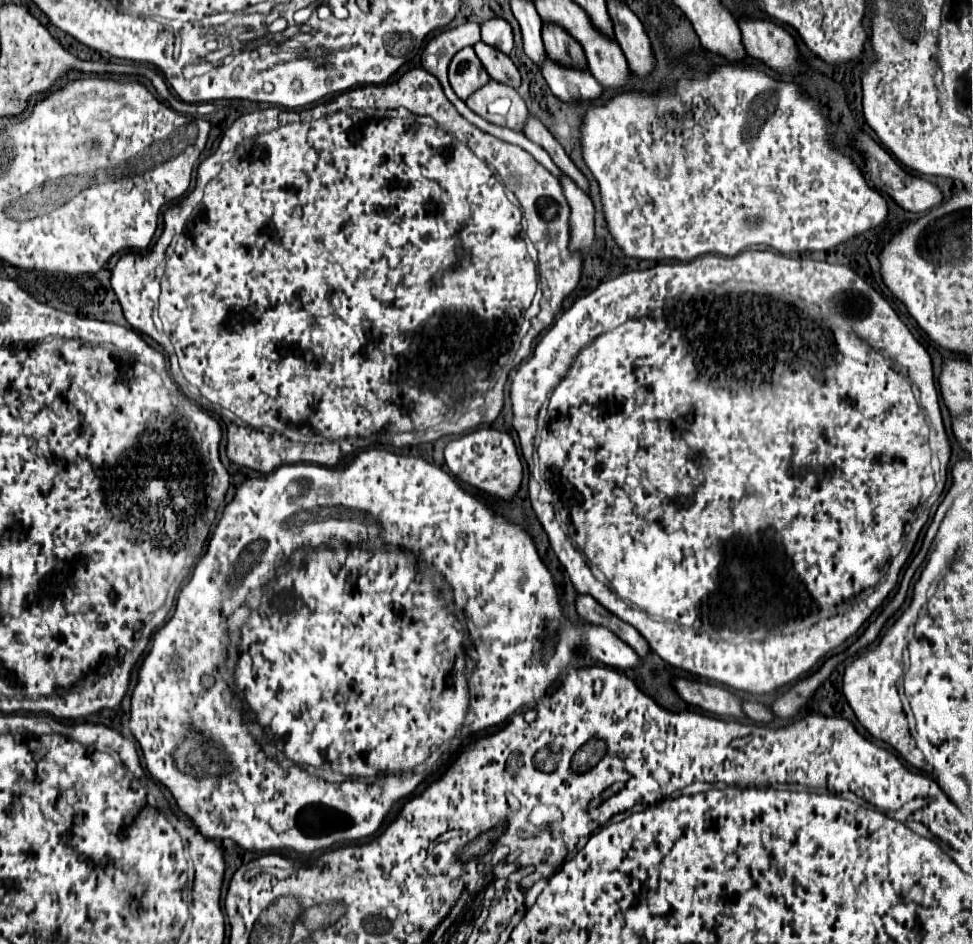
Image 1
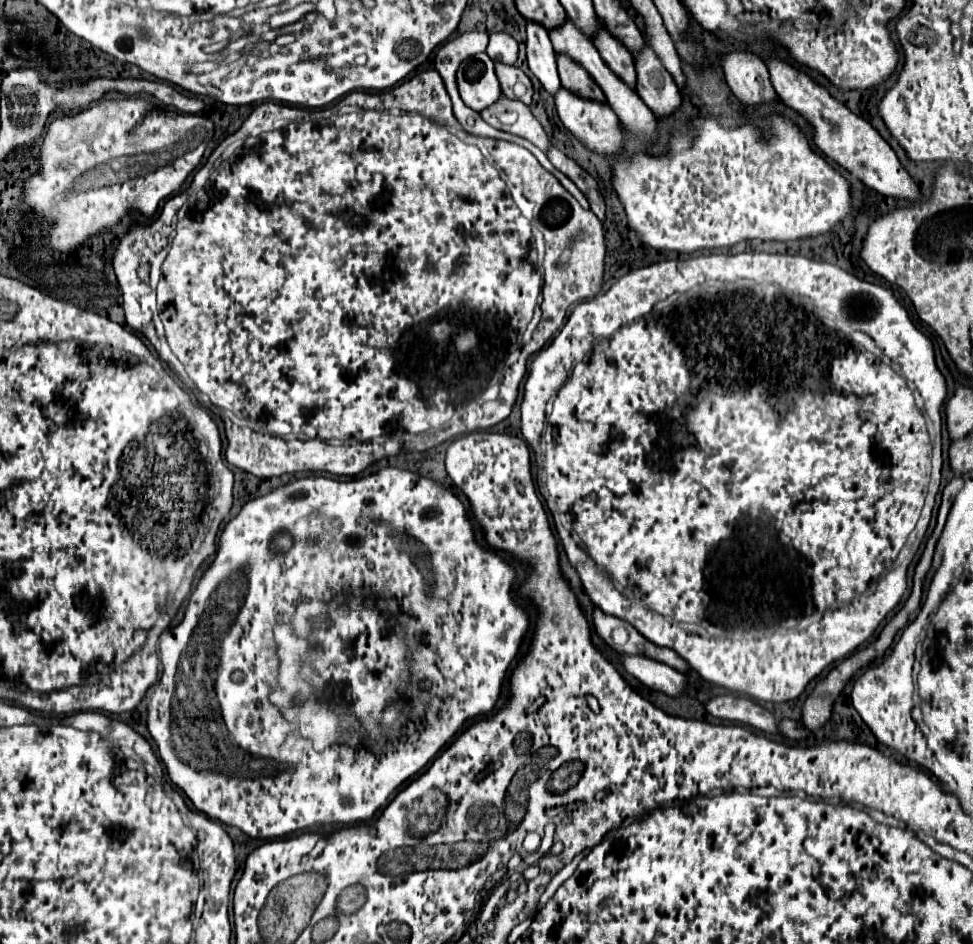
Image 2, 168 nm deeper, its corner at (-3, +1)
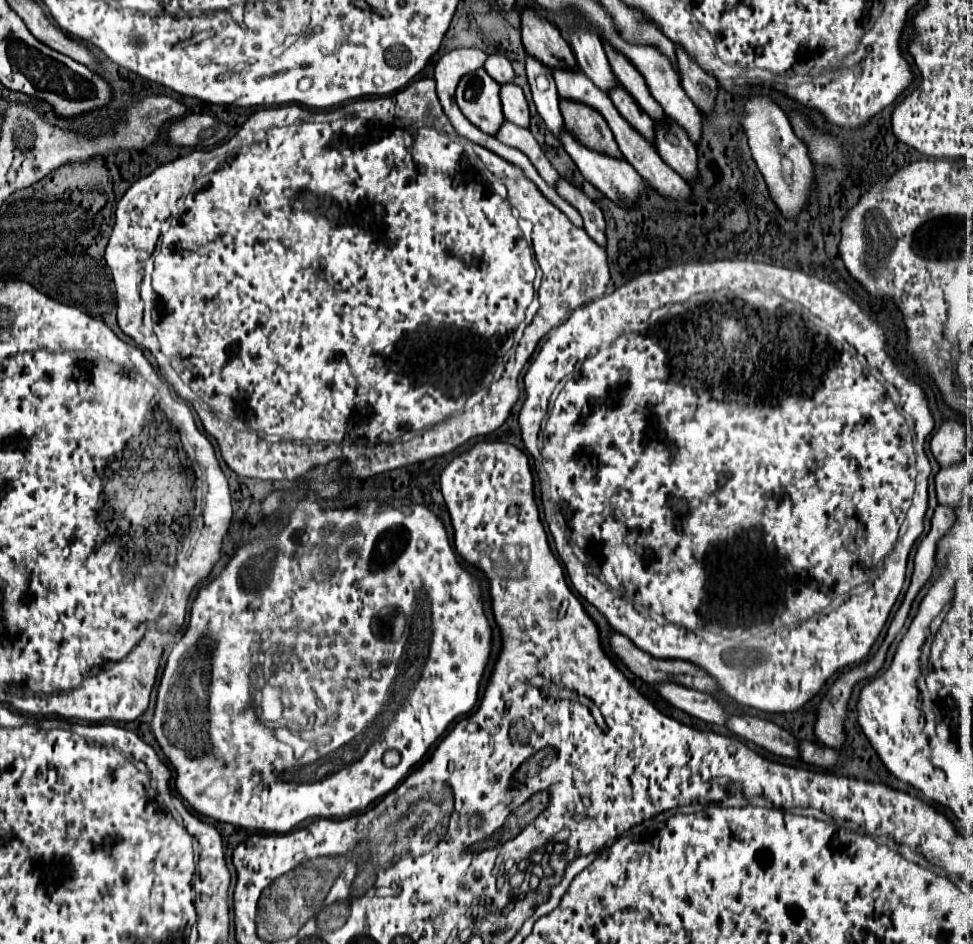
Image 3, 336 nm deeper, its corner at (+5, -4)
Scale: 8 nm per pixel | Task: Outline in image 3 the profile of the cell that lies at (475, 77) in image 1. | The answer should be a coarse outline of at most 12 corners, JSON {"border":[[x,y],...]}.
{"border":[[484,69],[458,83],[468,121],[496,135],[504,115],[500,85]]}

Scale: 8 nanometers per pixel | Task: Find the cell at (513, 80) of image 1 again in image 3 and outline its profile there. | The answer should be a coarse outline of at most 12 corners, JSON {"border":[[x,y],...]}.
{"border":[[502,85],[504,117],[518,127],[528,127],[530,113],[522,89]]}

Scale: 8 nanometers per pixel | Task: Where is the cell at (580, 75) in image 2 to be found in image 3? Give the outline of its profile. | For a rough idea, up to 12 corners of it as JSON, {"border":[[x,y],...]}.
{"border":[[562,101],[566,129],[578,143],[624,159],[598,111]]}

